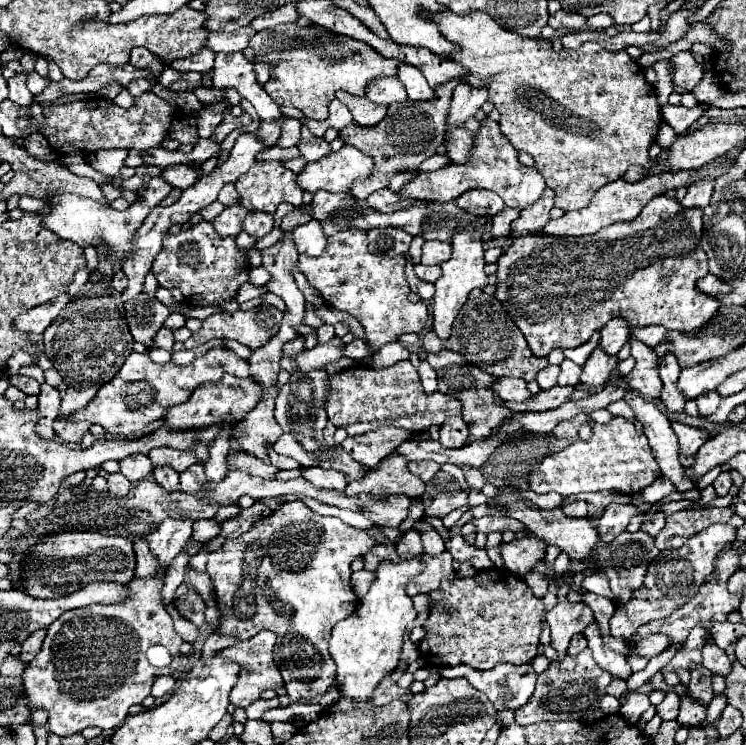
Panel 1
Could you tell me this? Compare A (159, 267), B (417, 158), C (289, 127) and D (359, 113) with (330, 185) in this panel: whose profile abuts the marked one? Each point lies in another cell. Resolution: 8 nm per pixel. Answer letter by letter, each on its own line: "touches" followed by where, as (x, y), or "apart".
A: apart
B: touches (366, 156)
C: apart
D: apart

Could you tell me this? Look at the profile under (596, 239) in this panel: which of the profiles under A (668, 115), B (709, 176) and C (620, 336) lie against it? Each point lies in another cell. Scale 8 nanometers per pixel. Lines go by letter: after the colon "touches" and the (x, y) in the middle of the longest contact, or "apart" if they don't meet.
A: apart
B: touches (690, 207)
C: touches (614, 317)

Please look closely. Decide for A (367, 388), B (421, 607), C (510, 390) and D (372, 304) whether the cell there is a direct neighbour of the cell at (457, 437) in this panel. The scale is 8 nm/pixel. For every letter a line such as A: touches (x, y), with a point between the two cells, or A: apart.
A: touches (449, 416)
B: apart
C: apart
D: apart

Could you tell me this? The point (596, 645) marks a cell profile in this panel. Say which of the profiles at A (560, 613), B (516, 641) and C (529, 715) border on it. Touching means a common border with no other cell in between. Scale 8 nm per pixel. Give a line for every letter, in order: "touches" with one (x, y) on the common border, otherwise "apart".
A: touches (587, 625)
B: apart
C: touches (601, 667)

